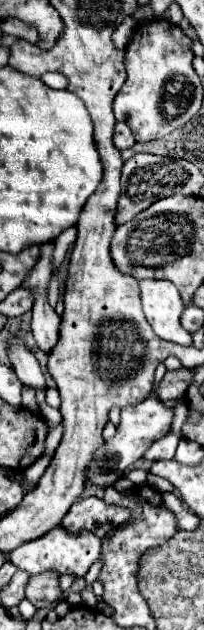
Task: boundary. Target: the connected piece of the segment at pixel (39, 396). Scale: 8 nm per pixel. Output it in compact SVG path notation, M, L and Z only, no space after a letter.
M36 390L36 399L40 407L40 414L43 416L51 431L62 421L59 409L51 408L45 400L45 390Z

